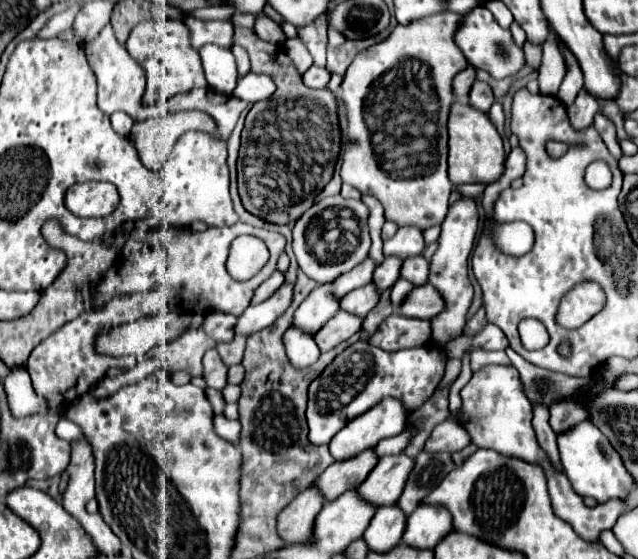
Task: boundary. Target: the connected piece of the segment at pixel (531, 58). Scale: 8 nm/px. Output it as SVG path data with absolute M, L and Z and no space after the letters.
M525 43L525 45L523 45L523 51L525 51L527 61L537 69L537 67L539 67L539 61L541 61L541 47L531 45L531 43Z

